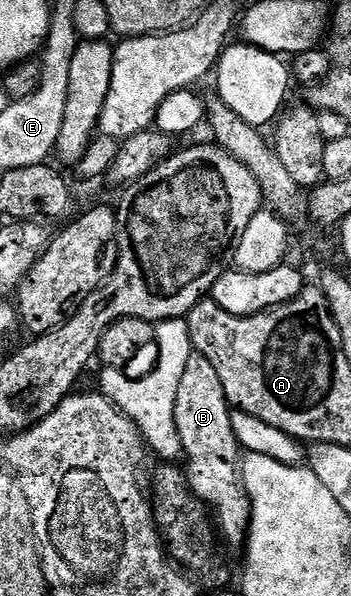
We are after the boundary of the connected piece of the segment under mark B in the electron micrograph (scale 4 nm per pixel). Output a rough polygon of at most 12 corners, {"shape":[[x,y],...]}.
{"shape":[[191,352],[174,422],[186,483],[230,545],[250,496],[216,367]]}

